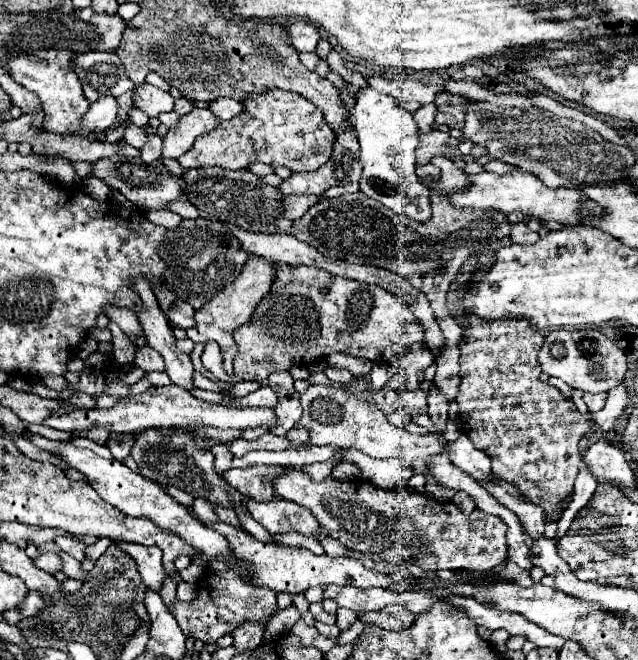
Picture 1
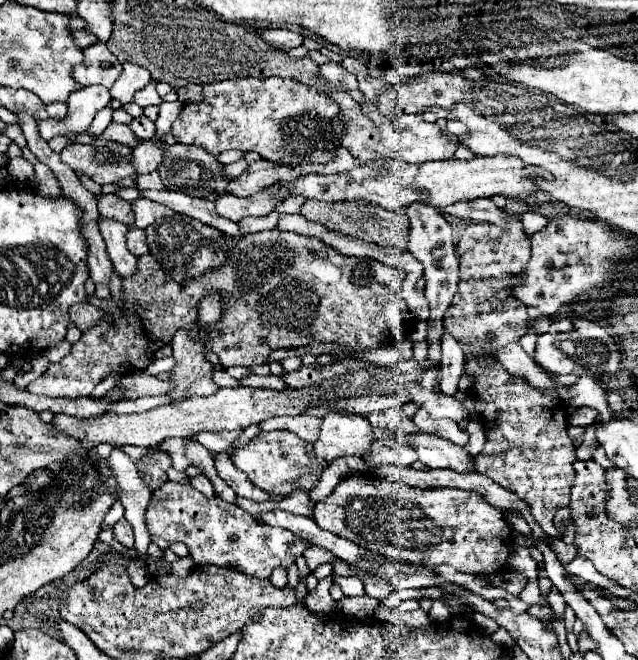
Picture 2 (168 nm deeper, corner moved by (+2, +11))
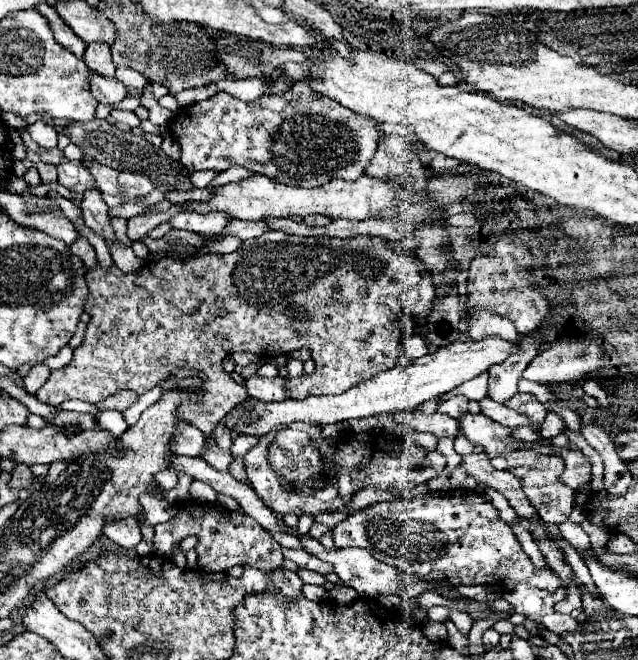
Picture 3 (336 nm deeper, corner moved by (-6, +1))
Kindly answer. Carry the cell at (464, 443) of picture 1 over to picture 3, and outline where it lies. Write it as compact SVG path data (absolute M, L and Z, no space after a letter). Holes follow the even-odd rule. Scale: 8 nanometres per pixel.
M408 412L408 424L414 426L416 430L422 430L422 432L432 432L436 434L438 438L442 436L458 436L458 426L456 426L456 420L446 416L446 414L440 414L440 412L434 412L434 414L422 414L422 412Z

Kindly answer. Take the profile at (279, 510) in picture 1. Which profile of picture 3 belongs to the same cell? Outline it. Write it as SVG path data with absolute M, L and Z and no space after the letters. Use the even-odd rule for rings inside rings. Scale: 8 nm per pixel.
M218 422L214 432L208 436L210 444L206 448L206 452L202 454L202 458L214 466L216 470L222 470L222 472L228 472L228 466L232 462L232 456L230 456L230 446L232 446L232 438L230 438L230 430Z

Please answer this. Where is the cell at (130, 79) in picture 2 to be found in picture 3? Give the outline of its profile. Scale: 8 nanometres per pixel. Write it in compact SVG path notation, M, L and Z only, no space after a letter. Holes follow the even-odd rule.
M116 68L116 78L125 86L144 89L147 84L147 79L144 74L130 70L130 68Z

